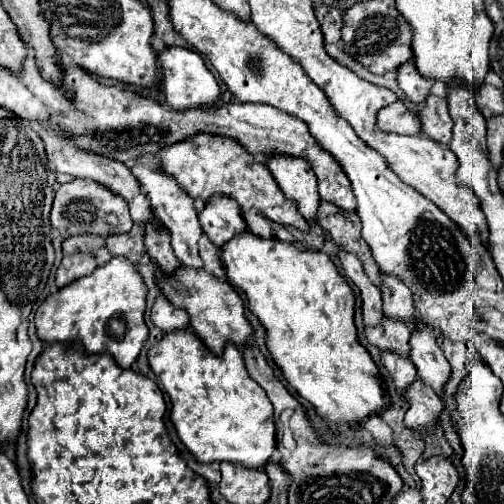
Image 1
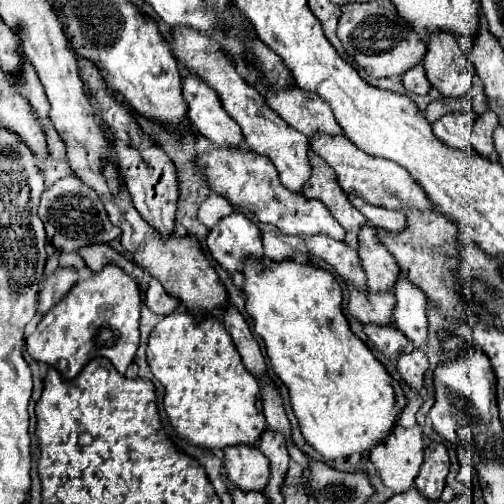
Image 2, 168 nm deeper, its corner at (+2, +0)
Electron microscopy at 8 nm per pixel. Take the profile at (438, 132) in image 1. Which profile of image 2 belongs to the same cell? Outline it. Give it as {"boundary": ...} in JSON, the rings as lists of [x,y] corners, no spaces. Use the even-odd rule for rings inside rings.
{"boundary":[[[468,110],[468,112],[448,112],[446,116],[442,116],[440,120],[436,120],[432,124],[434,136],[438,136],[444,144],[466,150],[472,148],[470,144],[472,126],[476,122],[476,112]]]}

